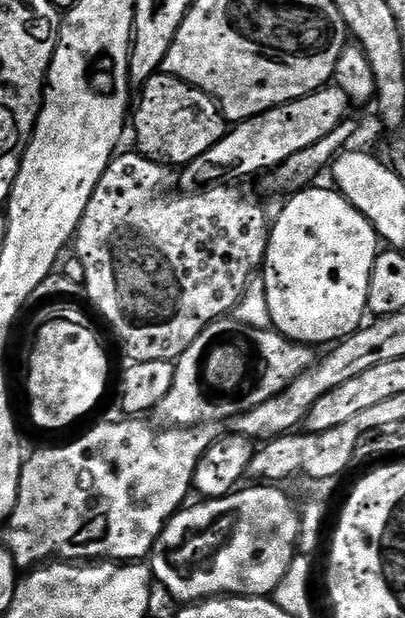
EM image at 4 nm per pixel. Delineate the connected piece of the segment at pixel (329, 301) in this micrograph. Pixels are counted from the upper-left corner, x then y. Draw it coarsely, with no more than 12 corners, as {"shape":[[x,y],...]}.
{"shape":[[335,188],[274,218],[271,329],[320,348],[365,325],[382,243]]}

